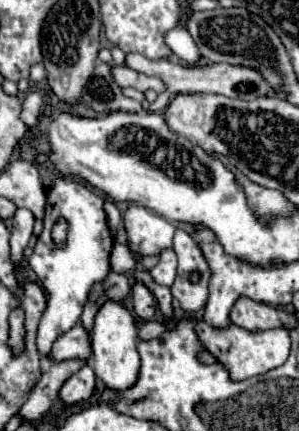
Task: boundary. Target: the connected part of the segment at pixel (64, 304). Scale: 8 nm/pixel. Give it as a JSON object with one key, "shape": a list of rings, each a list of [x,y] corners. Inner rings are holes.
{"shape":[[[55,175],[51,185],[47,187],[43,225],[45,225],[43,233],[39,235],[35,251],[29,257],[29,265],[37,273],[47,291],[47,309],[39,321],[39,331],[37,331],[39,353],[41,357],[47,357],[47,351],[51,351],[55,335],[69,331],[79,321],[91,285],[95,281],[105,279],[109,271],[109,253],[113,247],[113,239],[107,227],[103,199],[97,193],[93,193],[89,187],[63,175]],[[55,215],[63,215],[69,221],[67,245],[63,249],[55,249],[51,241],[51,225],[55,223]]]}

